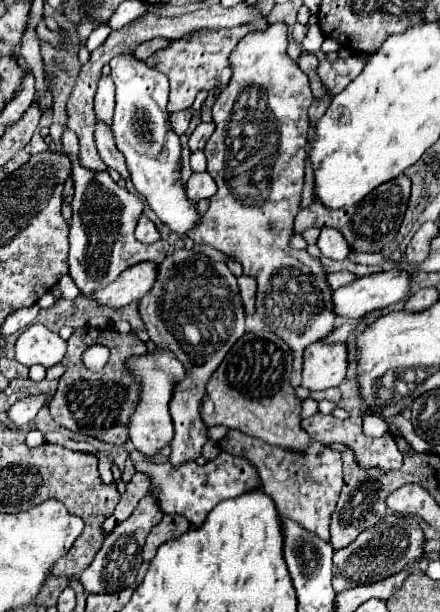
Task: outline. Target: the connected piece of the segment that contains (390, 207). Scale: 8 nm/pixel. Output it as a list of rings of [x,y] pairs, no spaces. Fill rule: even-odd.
[[[400,175],[394,181],[388,181],[380,187],[376,187],[368,197],[362,199],[362,203],[358,203],[354,207],[340,209],[340,211],[326,209],[320,201],[314,199],[308,209],[302,209],[296,215],[294,233],[302,233],[308,227],[318,227],[318,229],[332,227],[344,235],[344,239],[348,241],[352,251],[380,253],[382,247],[388,245],[396,237],[402,217],[404,217],[404,211],[406,211],[406,205],[408,205],[408,199],[410,199],[410,179],[406,175]]]

